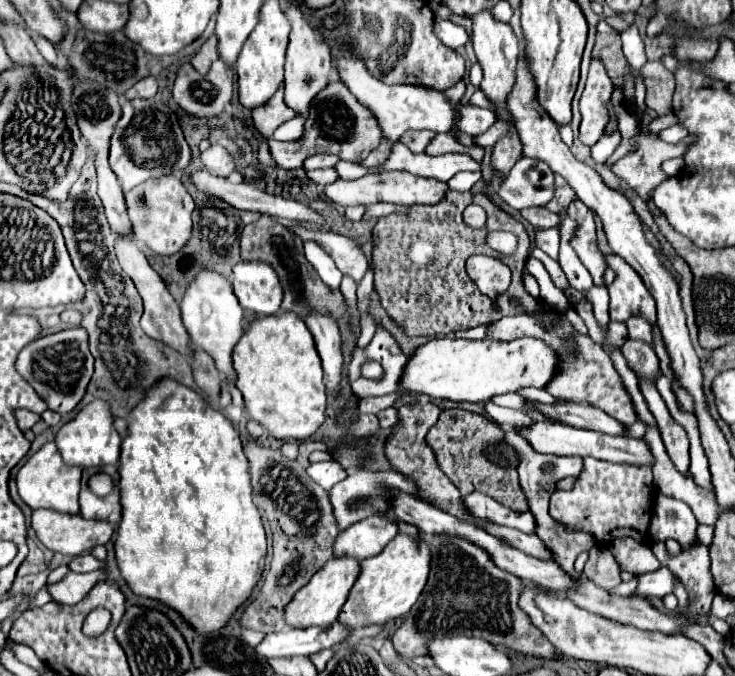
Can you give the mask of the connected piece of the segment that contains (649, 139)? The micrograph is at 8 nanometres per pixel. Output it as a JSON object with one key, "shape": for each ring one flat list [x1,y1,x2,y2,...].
{"shape":[[636,134,638,150,624,156,616,164,612,164,612,172,622,178,632,190,638,192,638,196,648,202,654,194,654,188,667,179,667,175,661,170,661,164,668,158,678,158,686,154,686,148,694,144,694,138,688,136,686,140,678,144,666,144,656,134]]}

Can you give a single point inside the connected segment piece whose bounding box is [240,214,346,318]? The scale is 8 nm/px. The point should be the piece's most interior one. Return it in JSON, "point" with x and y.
{"point":[267,240]}

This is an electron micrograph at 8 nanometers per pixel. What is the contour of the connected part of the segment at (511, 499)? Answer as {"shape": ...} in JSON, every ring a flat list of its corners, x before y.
{"shape":[[460,409,444,410,438,418,438,422,428,430,426,434,426,444,436,454,438,466,442,472,454,482,454,486,460,490,460,494,468,492,482,492,486,496,492,496,500,504,504,504,510,510,516,512,526,512,528,504,524,498,524,492,518,484,518,472,516,470,504,470,496,466,494,462,486,460,482,450,484,446,496,444,502,438,502,428,496,426,485,415,480,415]]}

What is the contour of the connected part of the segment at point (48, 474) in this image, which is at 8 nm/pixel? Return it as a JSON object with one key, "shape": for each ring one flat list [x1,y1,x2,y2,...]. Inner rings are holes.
{"shape":[[46,442,32,458,28,458,28,462,20,468,16,484,18,484,18,492,20,498,30,506,30,508,52,508,58,512,66,512,66,514,78,514,80,506,78,506,78,492,80,492,80,476,82,476,82,468,78,466,70,466,62,460,58,448,54,442]]}

